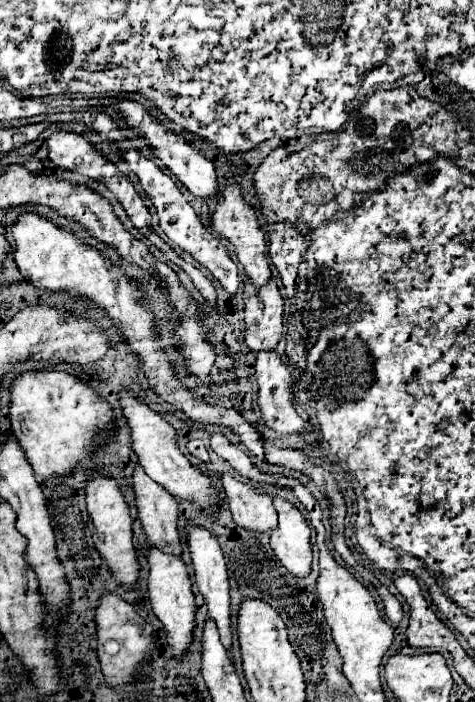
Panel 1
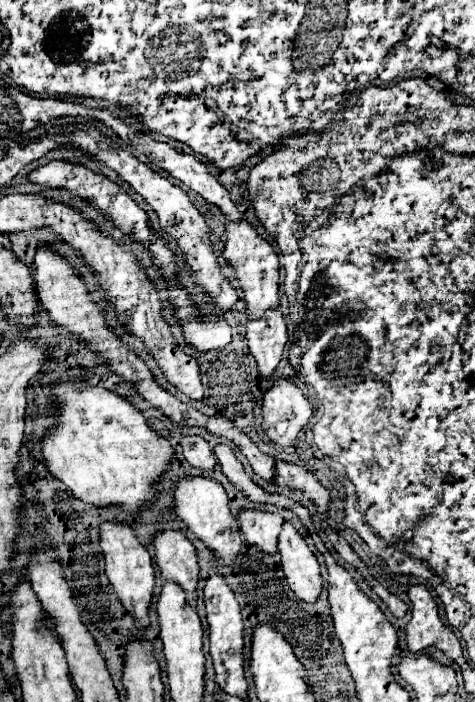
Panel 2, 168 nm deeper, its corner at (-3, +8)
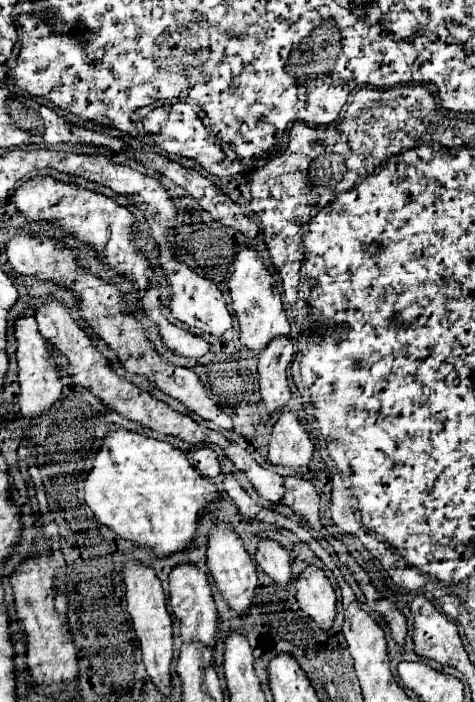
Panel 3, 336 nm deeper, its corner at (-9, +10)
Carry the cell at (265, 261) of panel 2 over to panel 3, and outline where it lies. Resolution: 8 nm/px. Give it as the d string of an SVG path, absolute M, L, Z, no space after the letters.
M238 246L236 260L234 260L234 272L228 280L230 288L230 298L232 298L232 308L238 316L240 322L240 338L246 348L260 352L272 338L276 336L286 336L290 332L290 324L284 314L282 298L276 288L276 280L270 268L264 266L264 258L260 252L256 252L250 246Z

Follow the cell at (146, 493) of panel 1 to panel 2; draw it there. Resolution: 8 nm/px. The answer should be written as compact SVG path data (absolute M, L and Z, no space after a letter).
M180 530L160 532L154 540L156 564L160 574L168 582L176 582L188 598L188 604L196 608L196 588L198 588L198 558L190 540Z

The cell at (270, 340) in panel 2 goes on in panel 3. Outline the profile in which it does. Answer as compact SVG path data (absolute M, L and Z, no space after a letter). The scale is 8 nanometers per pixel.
M274 338L266 350L258 356L258 374L260 374L260 396L268 412L284 408L290 400L290 388L286 380L286 368L292 362L294 346L290 338Z

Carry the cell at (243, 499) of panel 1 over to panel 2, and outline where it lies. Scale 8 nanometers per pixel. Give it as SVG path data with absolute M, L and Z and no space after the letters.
M240 510L240 530L246 540L264 554L274 554L278 550L278 534L282 530L282 518L270 512Z

